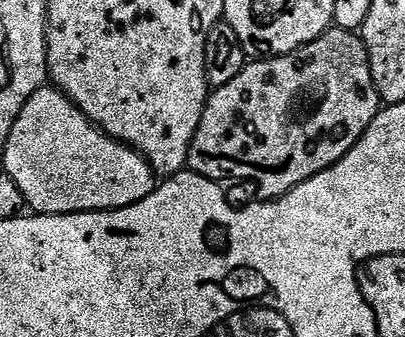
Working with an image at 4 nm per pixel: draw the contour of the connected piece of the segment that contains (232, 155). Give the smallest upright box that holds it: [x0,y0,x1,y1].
[187,29,382,200]

